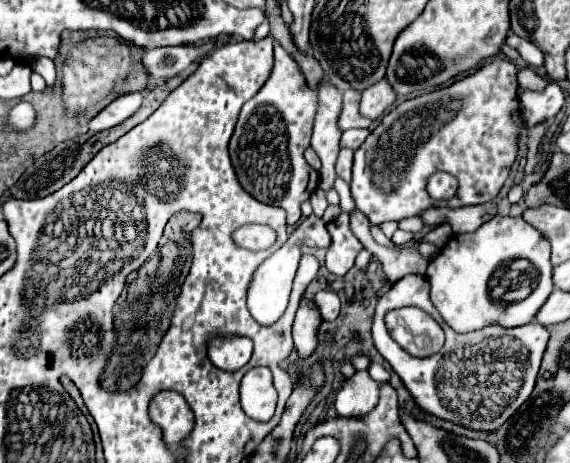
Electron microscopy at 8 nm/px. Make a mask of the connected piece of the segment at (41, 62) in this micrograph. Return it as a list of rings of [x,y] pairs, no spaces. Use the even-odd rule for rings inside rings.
[[[38,58],[38,60],[32,62],[32,70],[38,72],[38,74],[42,74],[42,78],[44,78],[46,84],[48,84],[48,88],[52,88],[52,86],[56,84],[56,66],[54,66],[52,60],[48,60],[48,58]]]

